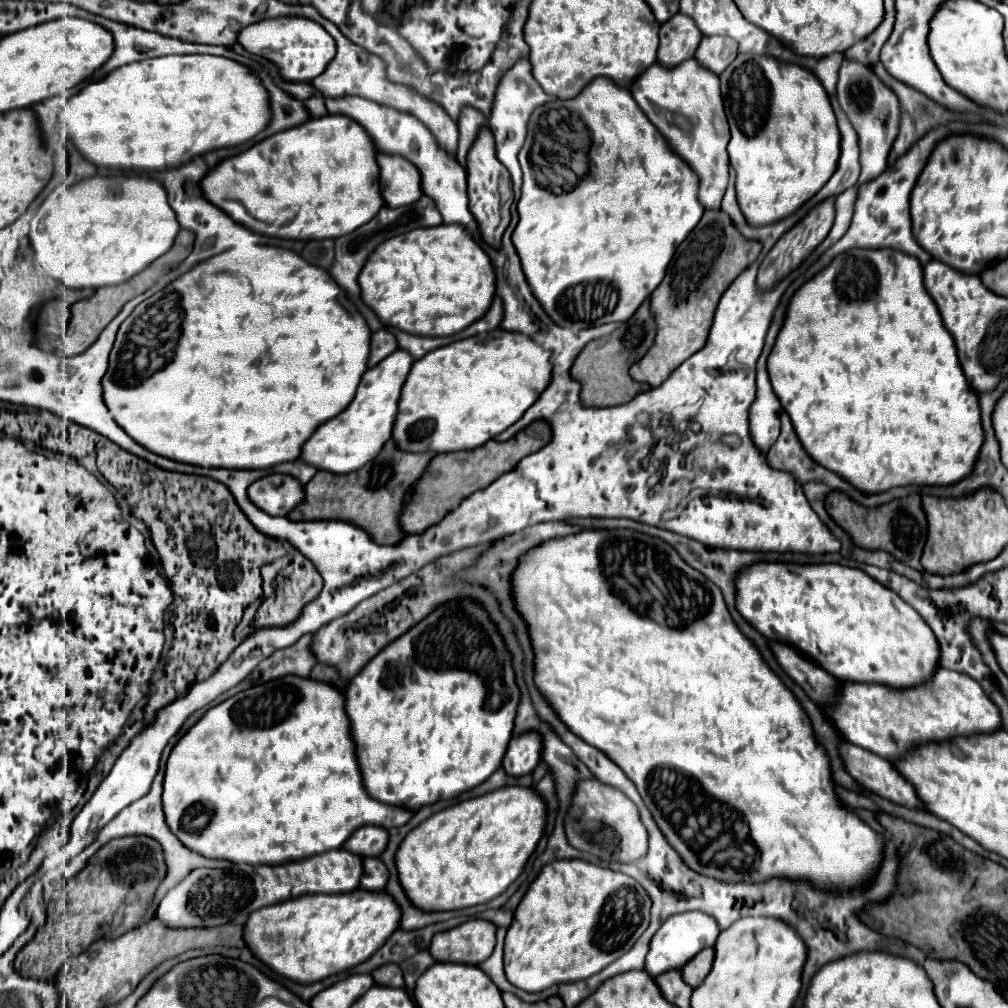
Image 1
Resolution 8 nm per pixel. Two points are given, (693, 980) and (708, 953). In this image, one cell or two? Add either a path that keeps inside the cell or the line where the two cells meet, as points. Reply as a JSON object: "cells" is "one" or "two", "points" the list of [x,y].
{"cells":"one","points":[[700,968]]}

